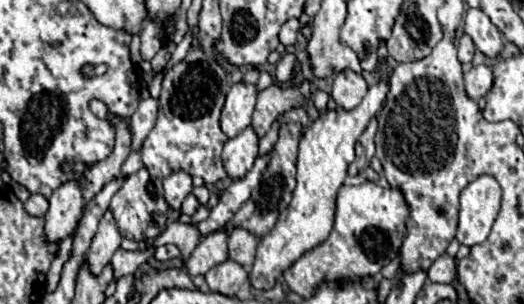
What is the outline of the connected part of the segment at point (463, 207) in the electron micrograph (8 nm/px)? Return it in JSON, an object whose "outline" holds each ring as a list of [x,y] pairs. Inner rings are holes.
{"outline":[[[492,175],[476,177],[460,193],[460,221],[456,239],[462,245],[478,245],[484,241],[500,211],[500,185]]]}

